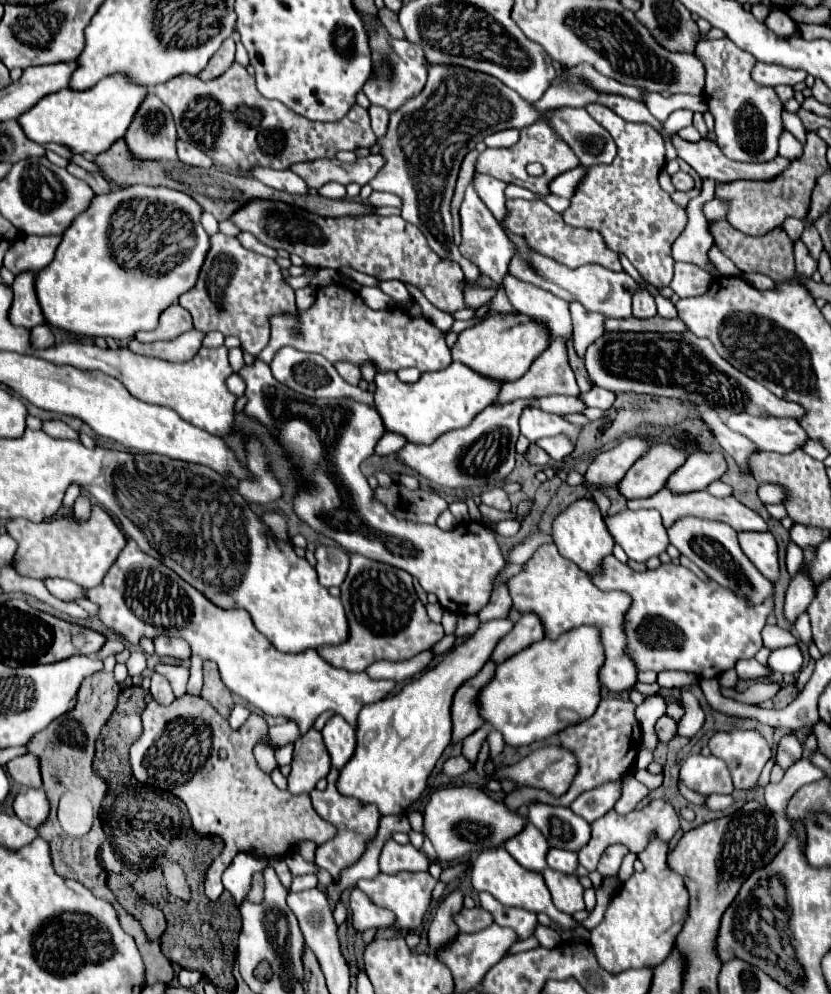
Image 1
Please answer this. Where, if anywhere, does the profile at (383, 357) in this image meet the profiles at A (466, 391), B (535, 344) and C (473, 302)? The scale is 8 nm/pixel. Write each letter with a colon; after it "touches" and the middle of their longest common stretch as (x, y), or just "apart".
A: touches (439, 369)
B: touches (451, 355)
C: apart

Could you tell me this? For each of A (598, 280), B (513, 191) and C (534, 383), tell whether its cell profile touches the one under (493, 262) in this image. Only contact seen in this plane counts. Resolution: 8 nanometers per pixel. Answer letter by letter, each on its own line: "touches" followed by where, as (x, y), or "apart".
A: touches (514, 250)
B: apart
C: apart

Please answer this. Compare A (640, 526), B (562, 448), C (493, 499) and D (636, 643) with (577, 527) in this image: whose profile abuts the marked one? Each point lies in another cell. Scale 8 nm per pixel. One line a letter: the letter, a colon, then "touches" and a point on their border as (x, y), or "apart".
A: touches (609, 532)
B: apart
C: apart
D: touches (600, 565)

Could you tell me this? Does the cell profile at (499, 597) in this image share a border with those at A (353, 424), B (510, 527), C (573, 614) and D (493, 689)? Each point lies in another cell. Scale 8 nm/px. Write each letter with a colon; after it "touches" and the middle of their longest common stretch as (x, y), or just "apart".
A: touches (487, 603)
B: apart
C: touches (509, 593)
D: apart

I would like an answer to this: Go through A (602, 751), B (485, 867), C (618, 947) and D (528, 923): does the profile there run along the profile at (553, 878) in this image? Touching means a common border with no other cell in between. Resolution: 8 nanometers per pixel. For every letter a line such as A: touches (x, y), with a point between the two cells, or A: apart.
A: apart
B: touches (551, 897)
C: apart
D: apart

